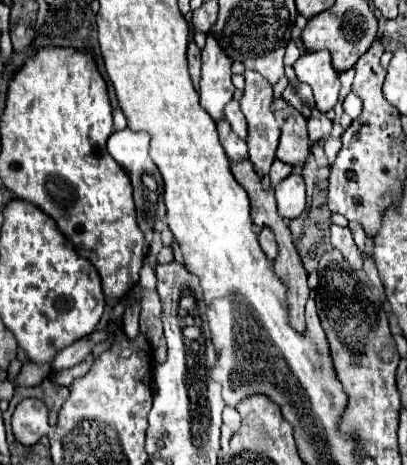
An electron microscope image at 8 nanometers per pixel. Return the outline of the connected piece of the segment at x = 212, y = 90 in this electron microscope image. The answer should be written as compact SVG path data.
M208 36L202 50L202 80L200 80L200 104L214 120L224 118L226 102L234 96L234 84L230 80L230 58L222 54L222 48Z

